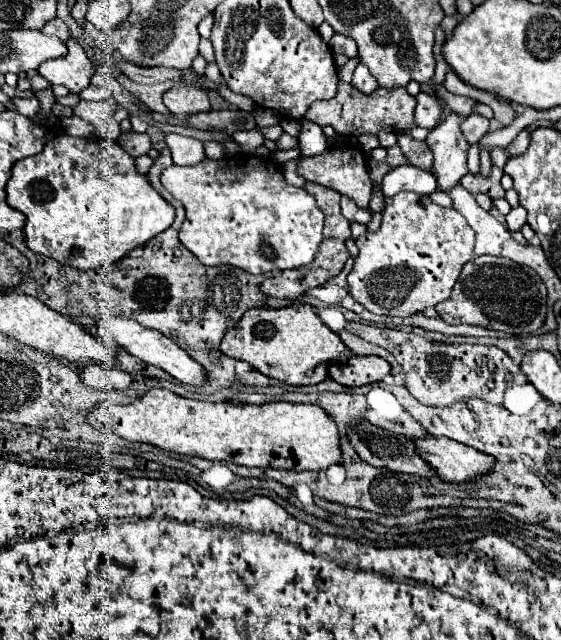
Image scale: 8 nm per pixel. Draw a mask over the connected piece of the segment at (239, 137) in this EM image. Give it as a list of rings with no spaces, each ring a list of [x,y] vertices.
[[[252,129],[248,133],[234,133],[234,141],[242,147],[242,151],[246,155],[254,155],[256,149],[264,143],[264,137],[262,137],[262,133],[258,129]]]

